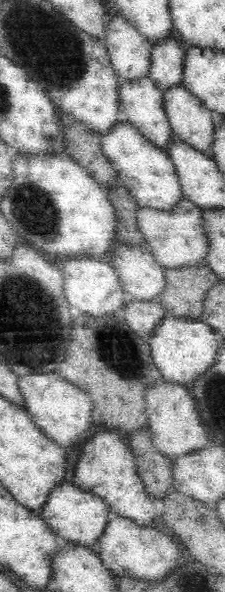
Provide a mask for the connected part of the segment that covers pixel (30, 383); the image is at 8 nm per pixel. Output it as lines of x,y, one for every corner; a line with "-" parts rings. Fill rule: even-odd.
58,372
27,374
17,378
17,385
29,417
48,438
54,439
59,445
72,446
89,430
92,424
91,400
82,389
60,376

